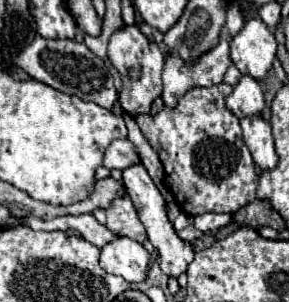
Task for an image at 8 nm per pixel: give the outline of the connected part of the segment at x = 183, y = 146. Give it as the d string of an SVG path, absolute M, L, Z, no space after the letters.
M226 83L194 87L178 99L176 107L164 107L156 115L146 113L134 117L162 161L176 203L192 217L206 211L234 213L250 203L250 199L256 199L256 165L242 141L238 117L224 105L226 95L230 95L230 85Z

